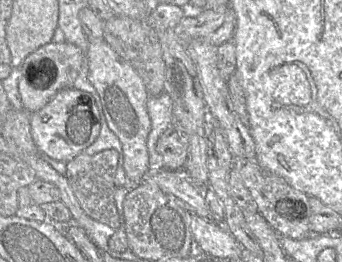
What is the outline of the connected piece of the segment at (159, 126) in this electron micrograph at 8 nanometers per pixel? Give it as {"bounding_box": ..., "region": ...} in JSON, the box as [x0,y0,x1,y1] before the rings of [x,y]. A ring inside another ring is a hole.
{"bounding_box":[147,91,174,166],"region":[[[165,91],[158,96],[150,96],[147,100],[147,111],[151,121],[151,130],[147,137],[151,166],[161,166],[158,162],[156,144],[161,134],[174,120],[170,96]]]}

